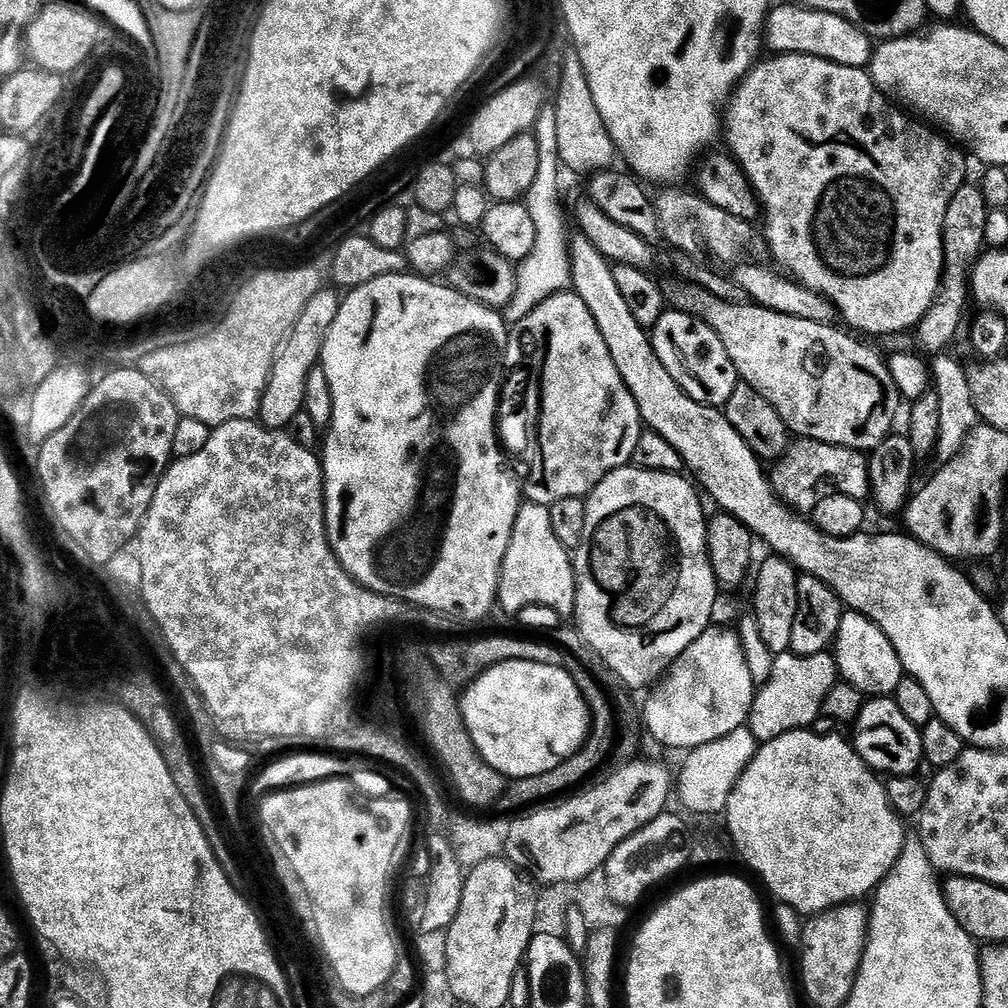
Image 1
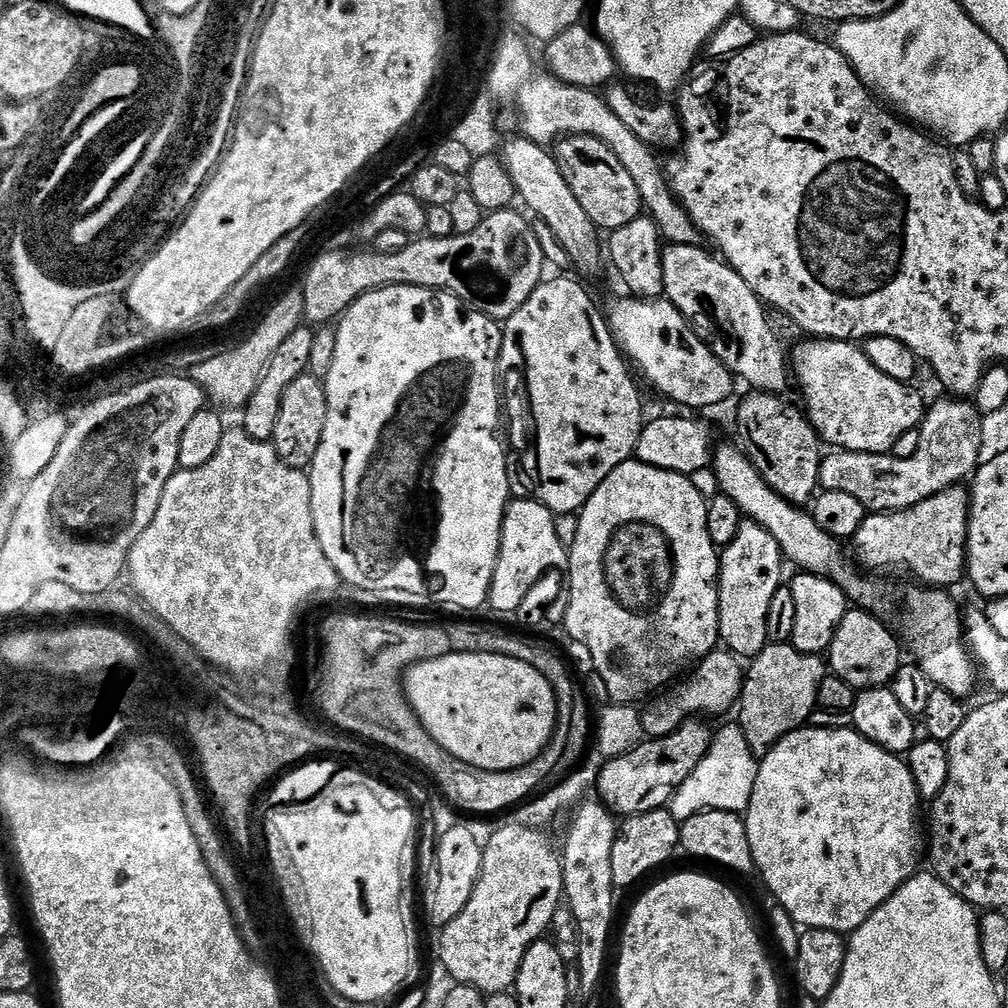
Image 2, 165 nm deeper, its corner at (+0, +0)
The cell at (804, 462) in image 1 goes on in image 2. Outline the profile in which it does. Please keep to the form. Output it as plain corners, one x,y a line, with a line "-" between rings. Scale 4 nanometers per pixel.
947,398
929,407
920,425
918,450
910,458
879,452
832,450
821,459
819,487
825,492
845,492
872,512
901,512
934,494
959,485
979,465
981,413
964,398

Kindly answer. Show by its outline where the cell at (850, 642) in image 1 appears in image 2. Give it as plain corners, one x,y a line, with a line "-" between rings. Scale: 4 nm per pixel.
868,610
848,611
834,634
831,648
826,653
827,663
834,675
857,690
891,685
896,671
902,667
901,641
896,641
891,630
878,617
872,615
876,614

